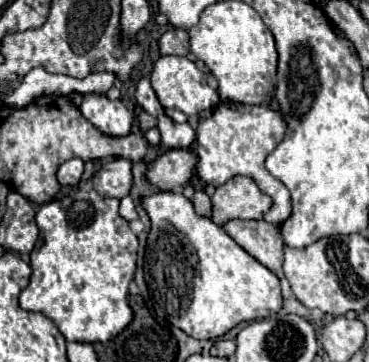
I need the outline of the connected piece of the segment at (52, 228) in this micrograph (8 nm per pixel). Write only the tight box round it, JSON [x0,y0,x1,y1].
[20,189,138,343]

